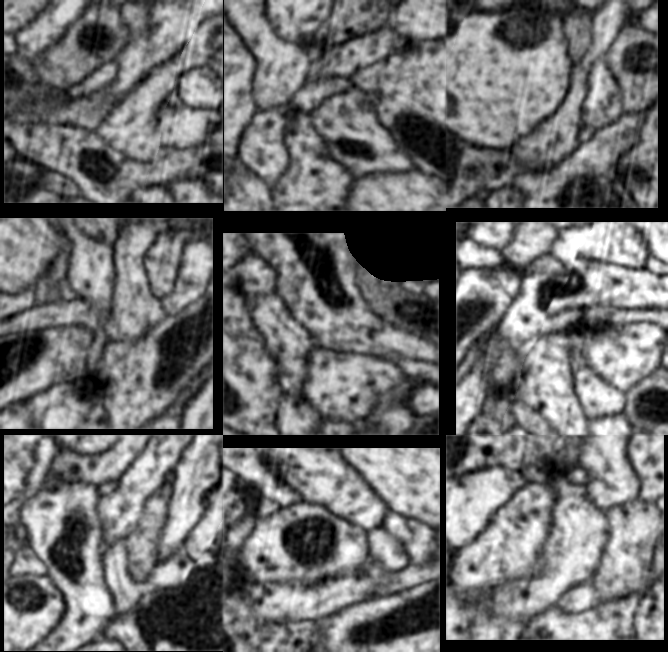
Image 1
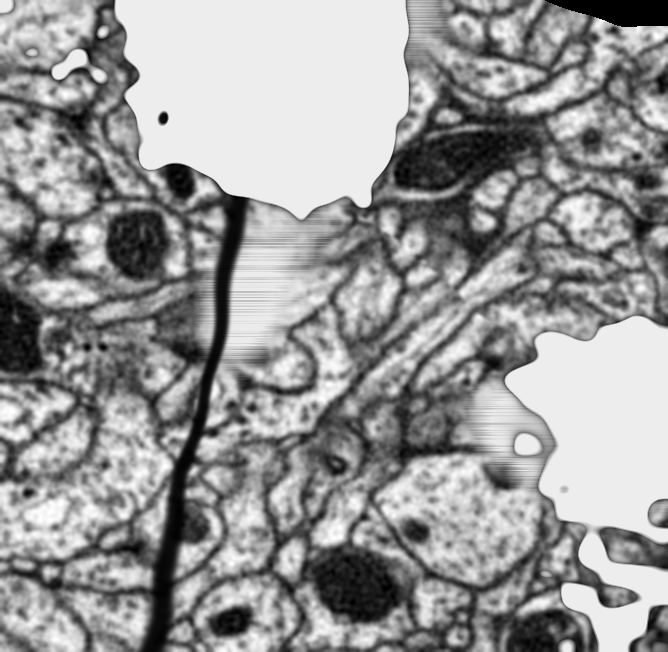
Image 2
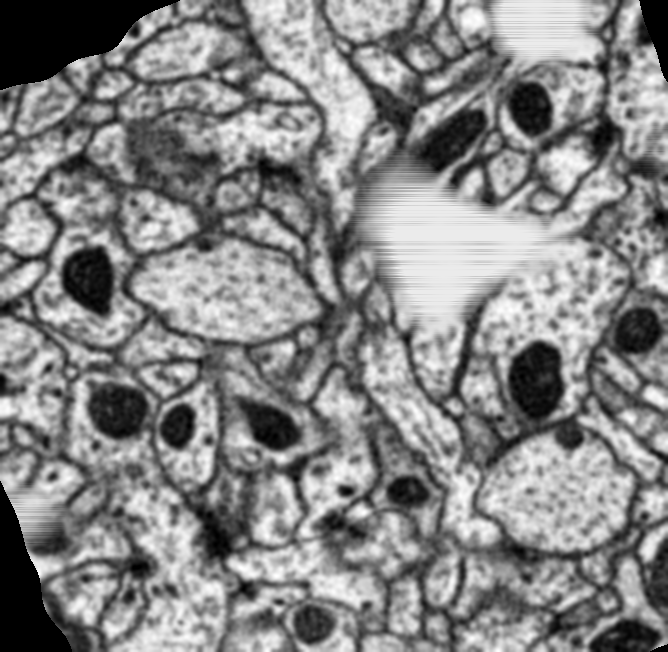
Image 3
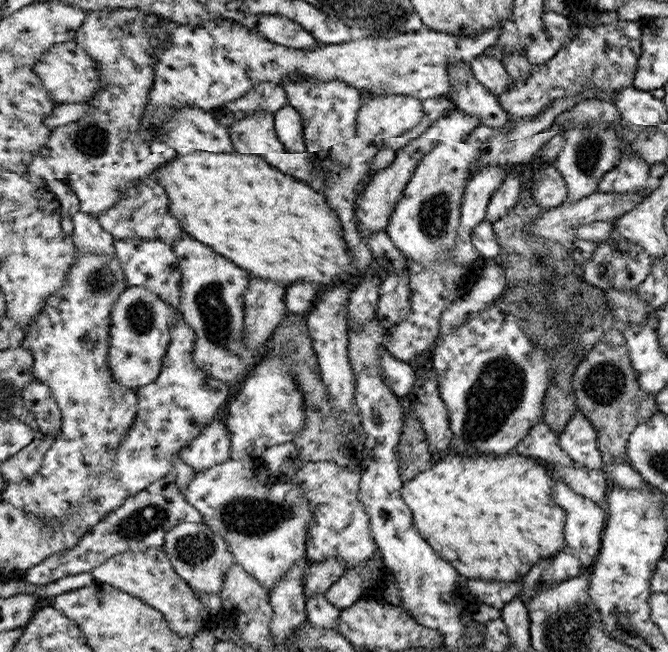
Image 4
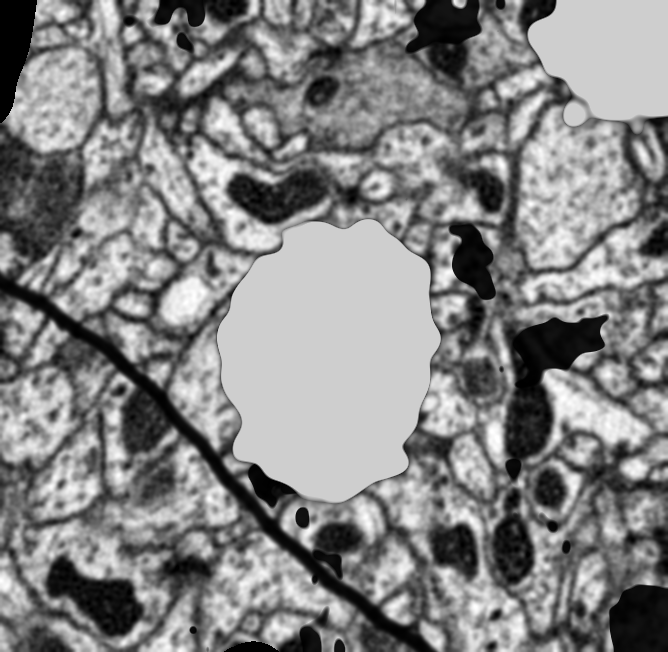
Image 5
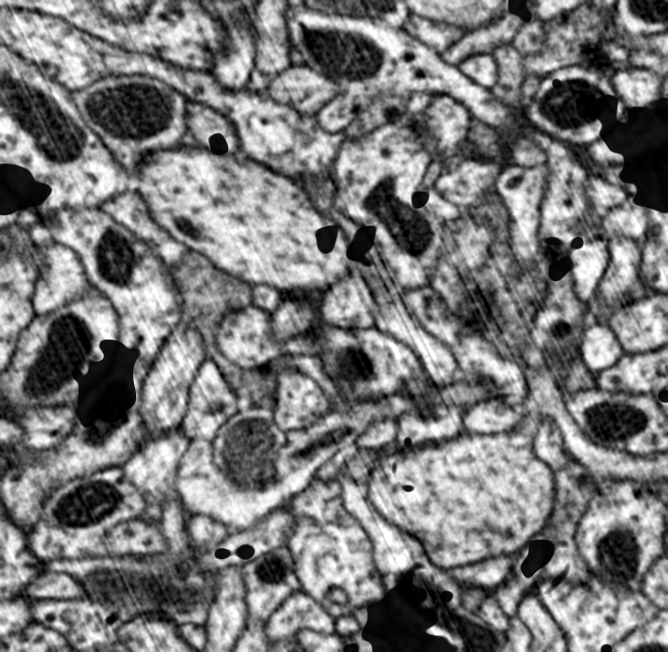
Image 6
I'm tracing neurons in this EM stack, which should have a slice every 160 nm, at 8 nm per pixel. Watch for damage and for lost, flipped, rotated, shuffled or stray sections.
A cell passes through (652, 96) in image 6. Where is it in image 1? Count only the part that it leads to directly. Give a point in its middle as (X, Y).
(202, 89)

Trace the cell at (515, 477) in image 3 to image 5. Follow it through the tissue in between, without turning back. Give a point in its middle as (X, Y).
(574, 180)

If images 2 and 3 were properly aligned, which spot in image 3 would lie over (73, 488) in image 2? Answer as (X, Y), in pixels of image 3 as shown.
(169, 643)

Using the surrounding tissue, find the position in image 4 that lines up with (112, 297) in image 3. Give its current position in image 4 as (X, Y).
(134, 168)

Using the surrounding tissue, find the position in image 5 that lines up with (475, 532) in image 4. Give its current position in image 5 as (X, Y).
(580, 195)

